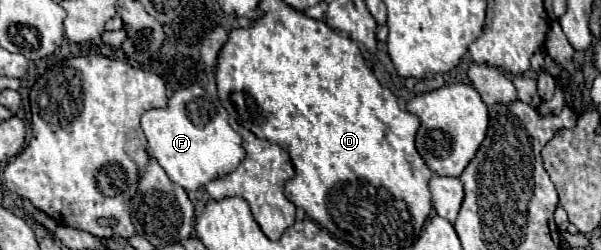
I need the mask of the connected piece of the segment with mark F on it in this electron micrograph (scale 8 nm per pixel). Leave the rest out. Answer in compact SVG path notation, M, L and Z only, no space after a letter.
M200 85L178 89L166 107L146 111L142 115L142 129L150 155L160 163L166 175L186 191L196 191L212 179L232 173L246 155L242 137L228 125L226 109L218 99L210 99Z

